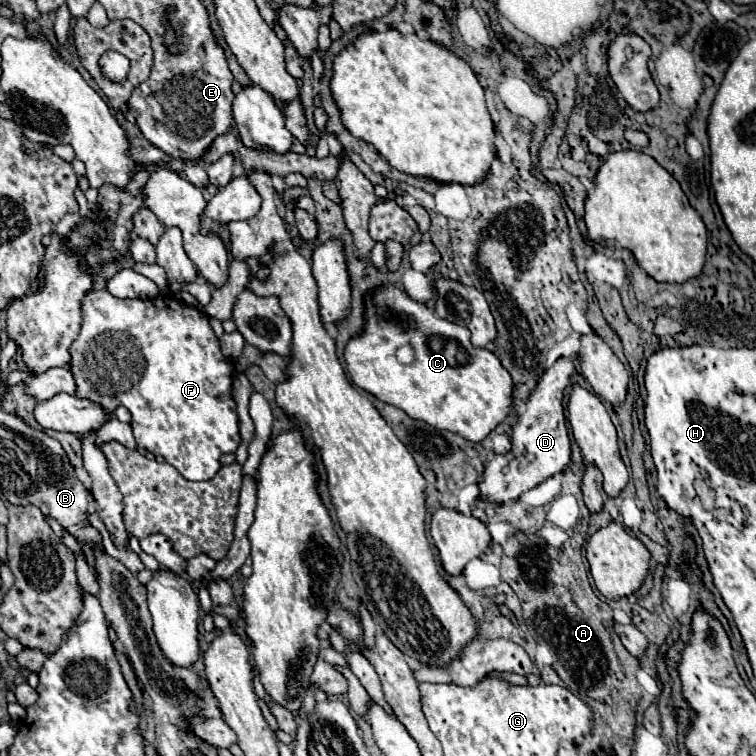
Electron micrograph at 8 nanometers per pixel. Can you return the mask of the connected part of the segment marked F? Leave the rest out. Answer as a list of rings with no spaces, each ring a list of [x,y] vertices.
[[[92,289],[92,291],[88,291],[88,295],[84,297],[84,303],[82,303],[82,329],[80,329],[80,335],[72,341],[70,355],[72,355],[70,371],[76,379],[76,393],[74,395],[80,397],[80,399],[92,399],[94,403],[100,403],[100,407],[104,407],[106,415],[112,415],[118,405],[124,405],[132,413],[132,433],[136,437],[138,447],[144,447],[154,455],[162,455],[188,481],[208,481],[208,479],[212,479],[216,475],[216,471],[220,469],[220,455],[236,453],[236,449],[240,447],[240,443],[242,443],[240,419],[238,419],[238,413],[236,413],[236,401],[232,397],[234,365],[226,355],[222,355],[220,341],[214,335],[212,327],[208,325],[208,317],[204,317],[196,307],[182,303],[176,297],[172,297],[172,305],[168,305],[166,297],[156,297],[156,299],[146,299],[146,301],[144,299],[116,299],[104,289],[100,289],[100,291]]]

